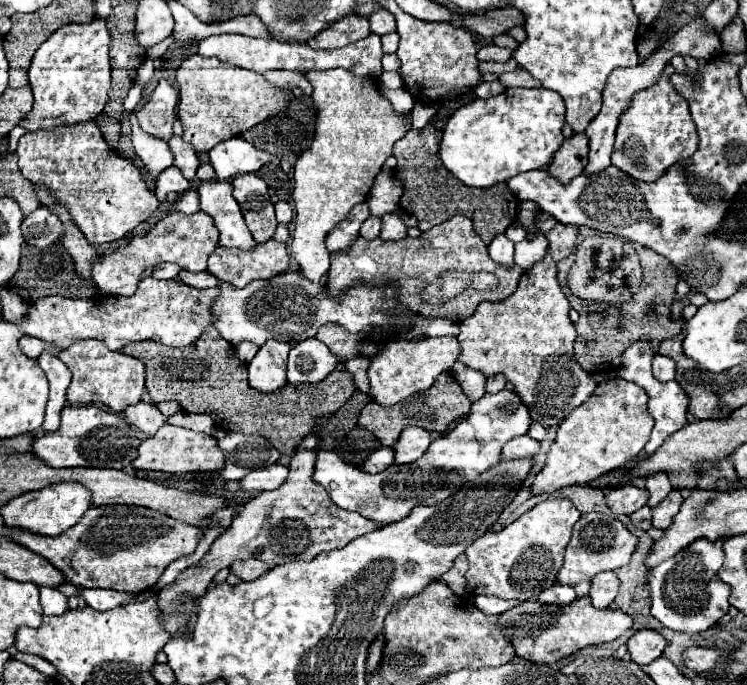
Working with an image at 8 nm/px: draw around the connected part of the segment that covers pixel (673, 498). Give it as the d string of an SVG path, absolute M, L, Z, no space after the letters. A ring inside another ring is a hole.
M671 490L669 496L653 508L653 526L655 528L669 528L673 524L673 516L679 512L683 496L679 490Z

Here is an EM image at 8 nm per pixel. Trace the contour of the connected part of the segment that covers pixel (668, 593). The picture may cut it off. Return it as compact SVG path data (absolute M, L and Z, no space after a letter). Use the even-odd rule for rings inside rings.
M695 540L691 548L683 548L679 556L665 560L663 564L647 572L647 586L651 592L651 614L667 628L687 634L707 630L729 610L729 584L719 580L717 572L723 564L721 540Z

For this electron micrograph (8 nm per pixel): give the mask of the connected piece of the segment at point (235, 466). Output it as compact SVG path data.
M217 430L213 436L227 456L225 470L221 472L225 480L241 480L247 472L275 464L281 458L281 454L263 436L247 436L223 430Z

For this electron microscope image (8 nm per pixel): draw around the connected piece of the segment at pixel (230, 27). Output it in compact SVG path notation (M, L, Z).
M255 14L237 16L235 20L225 20L225 22L213 24L211 30L213 30L213 34L227 32L227 34L253 36L253 38L273 38L271 32L267 32L267 26Z

